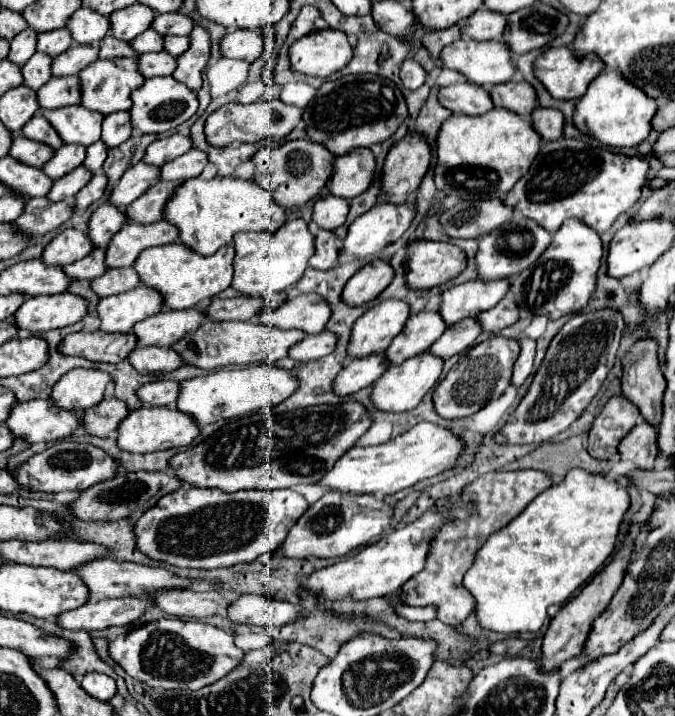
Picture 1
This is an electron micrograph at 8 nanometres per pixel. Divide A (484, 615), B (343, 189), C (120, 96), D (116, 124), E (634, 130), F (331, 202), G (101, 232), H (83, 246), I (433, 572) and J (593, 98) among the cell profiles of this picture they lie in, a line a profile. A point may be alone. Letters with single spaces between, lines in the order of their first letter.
A
B
C
D
E J
F
G
H
I

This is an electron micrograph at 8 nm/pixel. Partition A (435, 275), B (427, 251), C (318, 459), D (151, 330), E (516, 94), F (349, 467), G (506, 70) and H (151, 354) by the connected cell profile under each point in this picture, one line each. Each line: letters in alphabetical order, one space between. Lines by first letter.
A B
C
D
E
F
G
H

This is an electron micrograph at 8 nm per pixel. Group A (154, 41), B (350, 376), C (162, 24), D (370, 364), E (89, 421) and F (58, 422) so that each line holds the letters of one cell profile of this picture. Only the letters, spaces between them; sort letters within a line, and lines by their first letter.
A
B D
C
E
F

